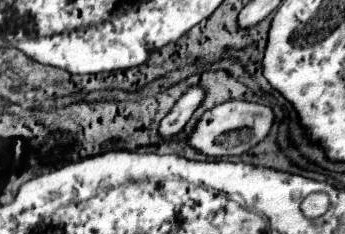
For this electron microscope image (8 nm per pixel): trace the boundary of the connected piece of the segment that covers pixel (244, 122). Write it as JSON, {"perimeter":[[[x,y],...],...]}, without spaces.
{"perimeter":[[[231,100],[211,108],[199,118],[195,130],[189,134],[189,144],[207,156],[231,156],[231,154],[239,156],[267,138],[273,126],[273,120],[275,120],[275,114],[265,104]]]}

